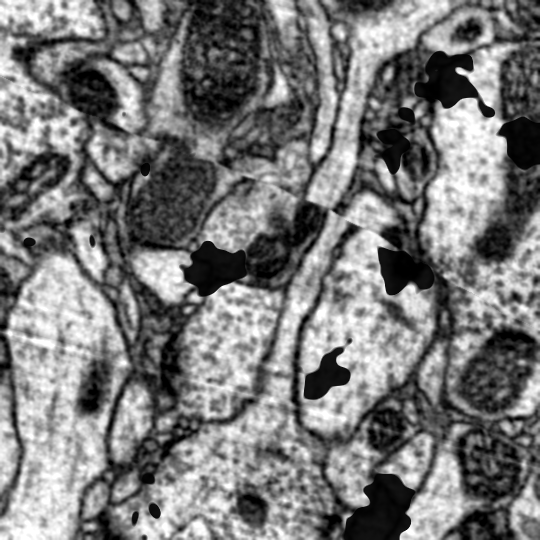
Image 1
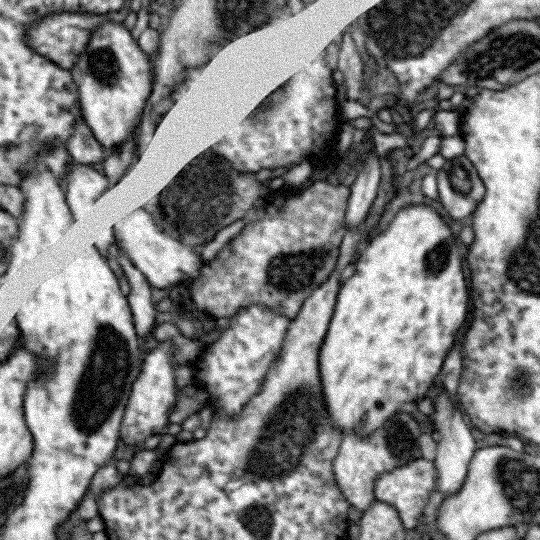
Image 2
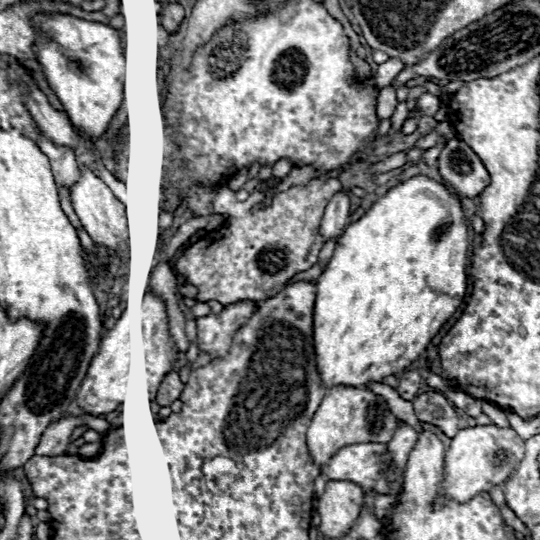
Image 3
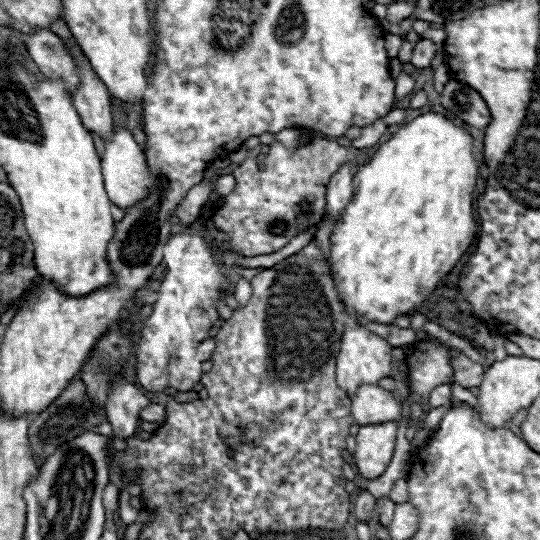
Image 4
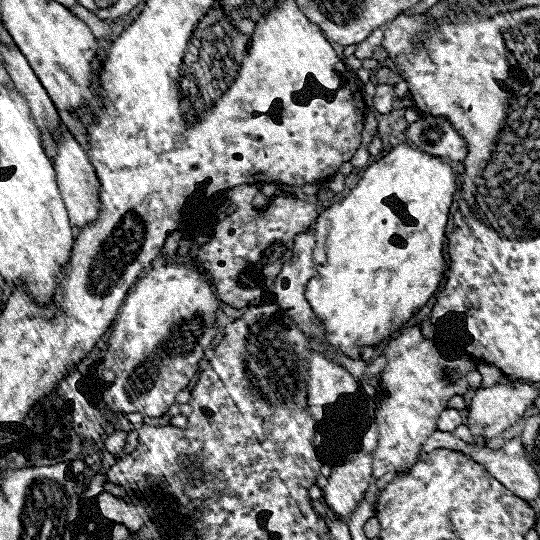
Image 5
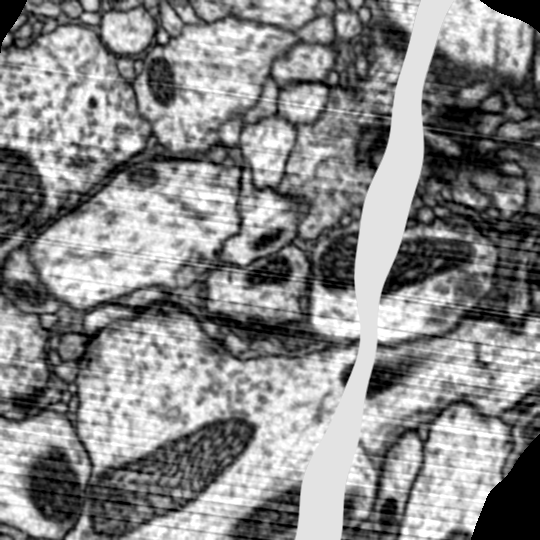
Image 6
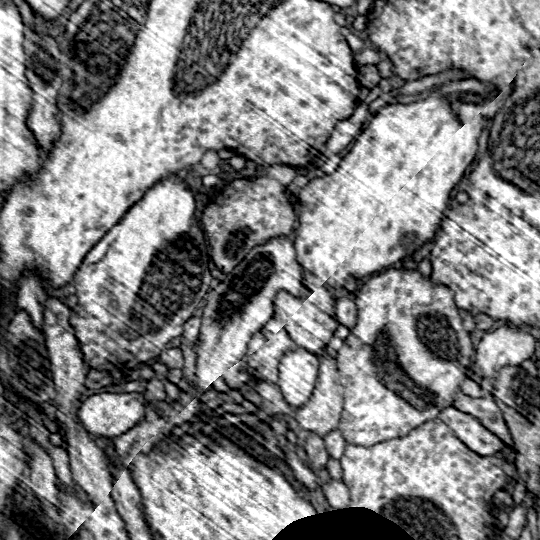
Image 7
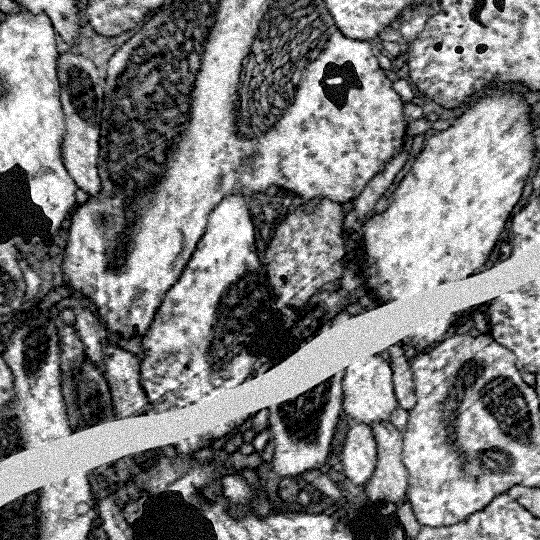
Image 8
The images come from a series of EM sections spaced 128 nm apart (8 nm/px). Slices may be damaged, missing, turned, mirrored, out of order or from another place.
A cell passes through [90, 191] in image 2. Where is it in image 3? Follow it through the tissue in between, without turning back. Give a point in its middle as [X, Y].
[63, 161]

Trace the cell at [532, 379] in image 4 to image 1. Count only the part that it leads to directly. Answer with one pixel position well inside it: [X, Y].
[476, 471]

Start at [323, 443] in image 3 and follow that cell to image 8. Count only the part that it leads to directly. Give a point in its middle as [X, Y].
[368, 382]

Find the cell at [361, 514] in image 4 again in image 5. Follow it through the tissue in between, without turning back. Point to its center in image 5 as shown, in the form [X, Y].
[340, 534]

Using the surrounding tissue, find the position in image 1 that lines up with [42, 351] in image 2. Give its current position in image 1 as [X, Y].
[32, 354]

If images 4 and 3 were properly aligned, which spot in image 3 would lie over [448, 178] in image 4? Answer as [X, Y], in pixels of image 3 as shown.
[446, 231]

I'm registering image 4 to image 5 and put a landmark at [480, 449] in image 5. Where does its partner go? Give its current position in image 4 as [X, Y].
[505, 407]

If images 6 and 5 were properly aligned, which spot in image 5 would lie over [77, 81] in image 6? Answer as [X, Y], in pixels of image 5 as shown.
[533, 323]

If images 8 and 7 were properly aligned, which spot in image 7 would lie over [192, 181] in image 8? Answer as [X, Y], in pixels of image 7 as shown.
[141, 131]

